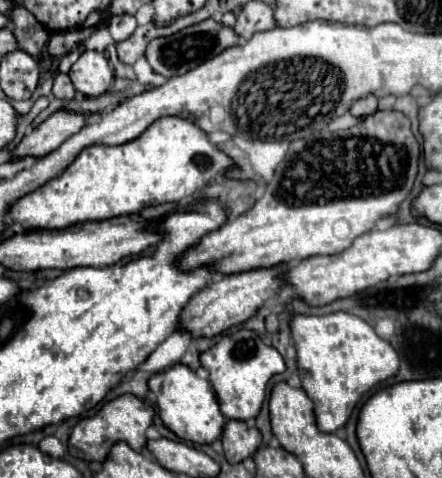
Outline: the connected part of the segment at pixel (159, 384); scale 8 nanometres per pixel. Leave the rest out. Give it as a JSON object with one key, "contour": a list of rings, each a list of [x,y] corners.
{"contour":[[[174,364],[164,372],[154,374],[148,380],[148,388],[156,394],[156,404],[160,418],[168,430],[172,430],[180,440],[194,444],[210,444],[222,436],[226,418],[220,412],[220,404],[208,380],[198,378],[188,366]]]}

